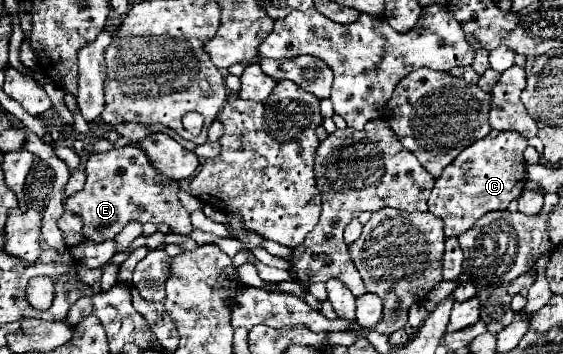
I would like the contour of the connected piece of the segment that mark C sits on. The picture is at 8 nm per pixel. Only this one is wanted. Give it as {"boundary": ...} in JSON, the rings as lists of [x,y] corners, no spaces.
{"boundary":[[[490,131],[486,137],[478,139],[476,143],[472,143],[470,147],[466,147],[454,161],[452,165],[448,165],[442,175],[436,179],[432,195],[428,199],[428,207],[430,213],[434,213],[436,217],[440,217],[444,221],[444,233],[446,237],[450,235],[462,235],[464,231],[468,231],[484,213],[488,211],[496,211],[496,209],[506,209],[510,201],[518,199],[520,193],[524,191],[524,183],[526,183],[526,163],[524,163],[524,149],[528,147],[526,139],[520,133],[514,131]]]}

